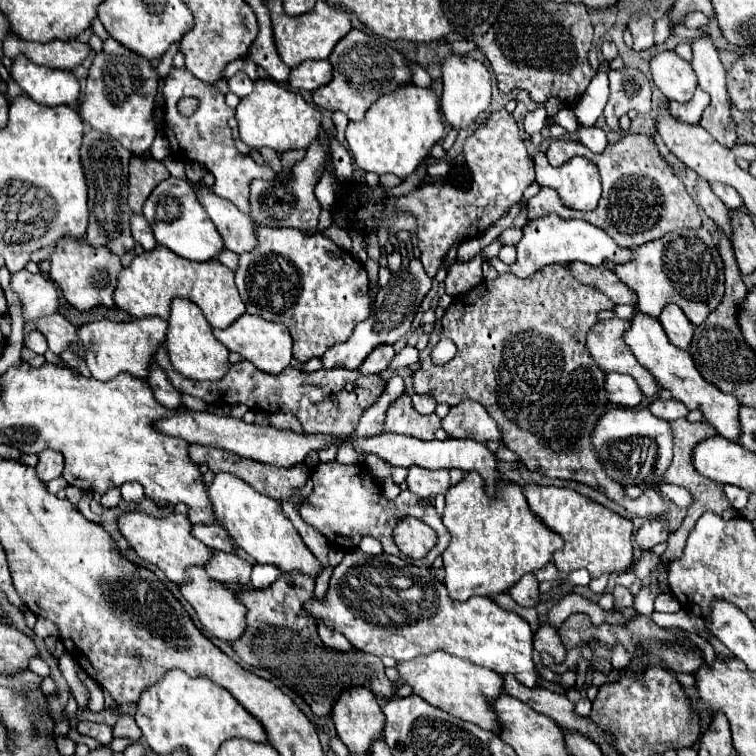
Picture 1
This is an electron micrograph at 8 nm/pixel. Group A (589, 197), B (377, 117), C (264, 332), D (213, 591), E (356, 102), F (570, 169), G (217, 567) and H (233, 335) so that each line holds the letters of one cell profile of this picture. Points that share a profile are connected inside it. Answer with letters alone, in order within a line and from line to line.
A F
B
C H
D
E
G

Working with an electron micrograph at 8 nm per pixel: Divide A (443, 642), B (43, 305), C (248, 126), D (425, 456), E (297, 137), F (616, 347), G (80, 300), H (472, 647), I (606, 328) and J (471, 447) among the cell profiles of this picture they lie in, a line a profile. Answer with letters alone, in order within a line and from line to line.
A H
B
C E
D J
F I
G

